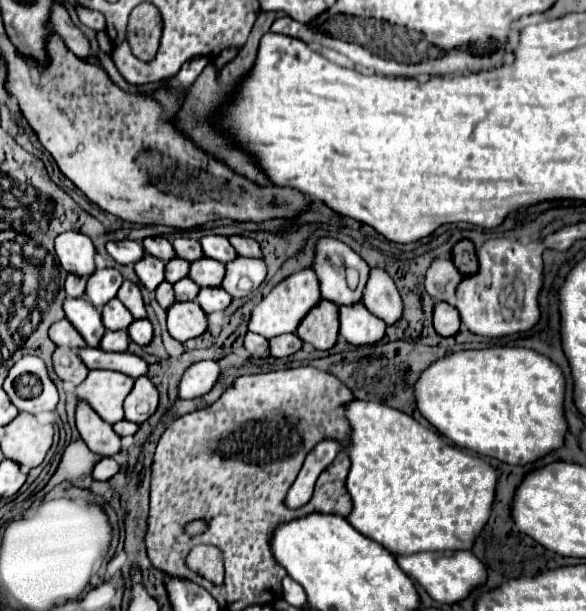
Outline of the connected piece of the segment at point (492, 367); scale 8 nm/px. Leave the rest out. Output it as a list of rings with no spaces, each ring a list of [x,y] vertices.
[[[525,347],[451,353],[421,373],[415,385],[425,419],[459,447],[509,465],[535,463],[565,445],[565,375],[549,357]]]

